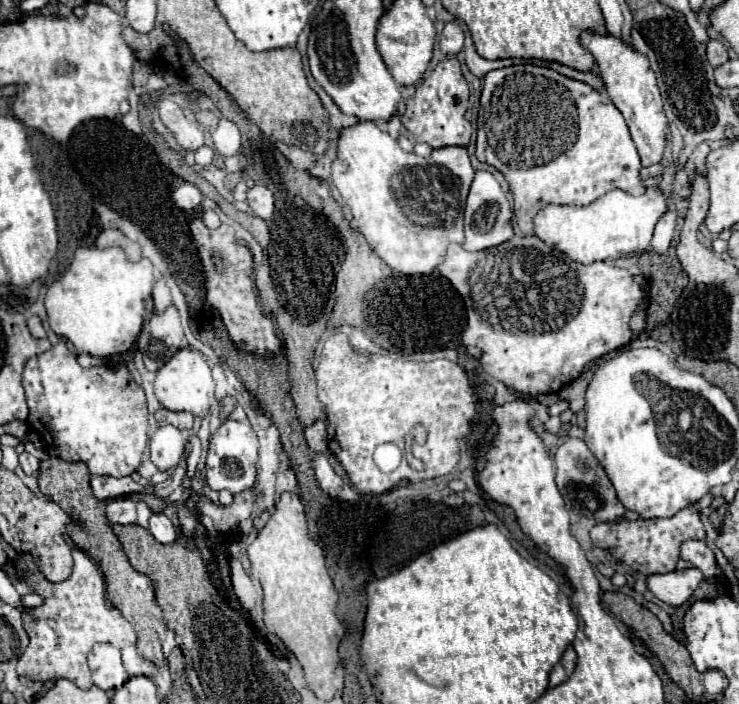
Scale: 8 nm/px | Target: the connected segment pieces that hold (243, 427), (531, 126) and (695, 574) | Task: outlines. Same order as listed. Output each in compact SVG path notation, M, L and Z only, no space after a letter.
M227 419L209 439L209 451L205 459L205 481L209 489L213 491L229 489L233 495L243 489L251 489L255 481L257 459L259 459L259 441L253 427L247 421L241 423Z
M523 63L519 79L515 67L489 71L483 81L481 109L477 119L477 159L499 169L515 199L515 217L523 235L533 233L533 217L547 205L589 205L607 191L623 189L639 195L645 187L639 181L639 153L631 143L627 123L609 95L595 91L583 81L569 79L549 67Z
M691 567L661 575L649 575L647 587L659 601L679 607L693 595L693 591L701 581L703 581L703 573L697 567Z

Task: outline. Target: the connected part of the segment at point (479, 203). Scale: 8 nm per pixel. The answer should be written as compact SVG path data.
M477 171L469 189L467 205L465 205L465 243L467 251L483 251L495 245L501 245L513 237L513 209L499 185L499 181L489 171Z

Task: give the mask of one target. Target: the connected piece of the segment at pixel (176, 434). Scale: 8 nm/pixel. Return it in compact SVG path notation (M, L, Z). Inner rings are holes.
M167 425L161 427L153 433L151 443L151 461L161 469L161 471L169 471L173 467L179 465L181 457L183 457L183 449L185 449L185 437L179 429Z

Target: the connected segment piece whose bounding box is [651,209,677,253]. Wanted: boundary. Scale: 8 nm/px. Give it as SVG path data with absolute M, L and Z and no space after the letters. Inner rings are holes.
M671 209L655 227L655 235L651 241L653 251L665 253L669 249L669 243L673 239L673 231L675 231L675 223L677 223L677 213Z

